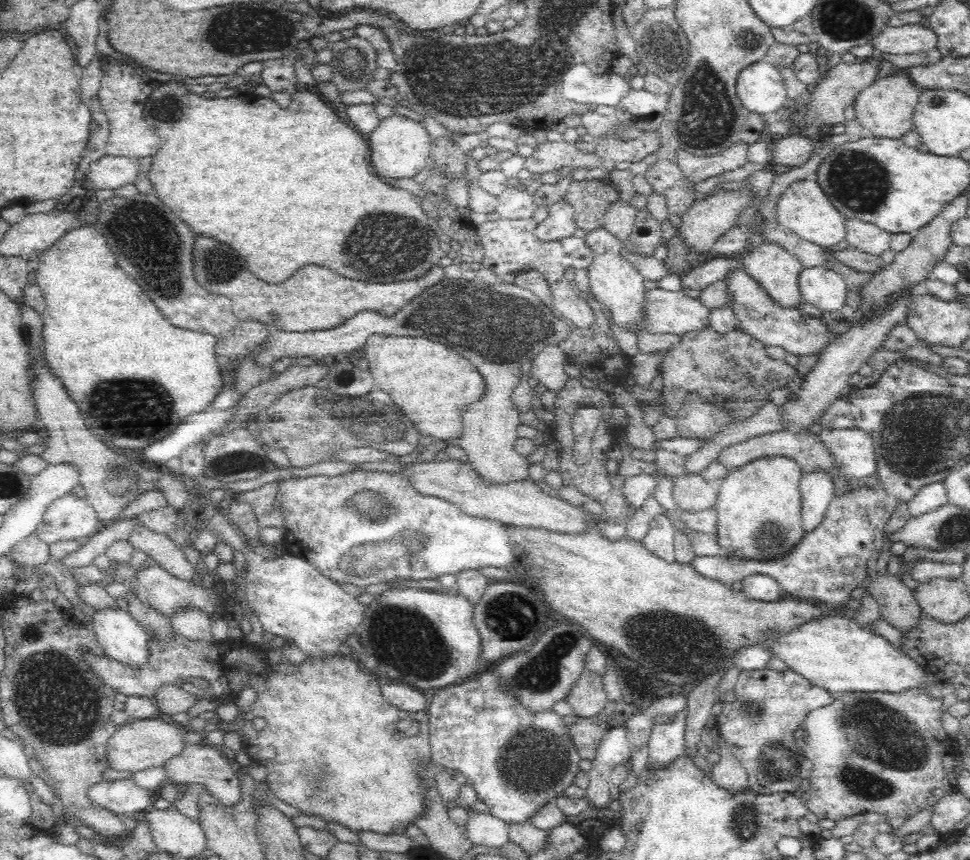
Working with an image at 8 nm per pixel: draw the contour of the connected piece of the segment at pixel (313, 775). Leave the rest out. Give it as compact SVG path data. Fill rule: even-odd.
M146 630L148 635L148 656L146 658L146 664L142 666L130 666L129 664L124 664L123 662L118 662L109 656L98 656L92 654L89 650L86 650L86 647L83 647L82 658L88 663L90 669L96 673L96 676L110 688L114 688L117 693L122 693L124 695L130 696L140 696L140 697L150 697L154 699L156 690L159 688L159 685L170 684L178 685L182 684L182 689L188 692L190 695L194 696L196 700L214 700L217 702L232 702L236 703L239 699L239 693L247 688L252 686L252 689L256 692L256 700L250 705L249 710L241 710L238 708L238 714L234 721L237 718L240 718L244 724L239 729L236 730L236 733L242 737L242 750L250 756L250 759L256 765L262 765L266 767L268 771L268 777L266 782L268 783L271 792L276 795L280 800L284 800L286 804L290 806L295 806L299 808L303 813L306 813L310 816L320 816L324 821L334 821L338 824L342 824L354 832L359 830L370 830L372 832L380 834L403 834L404 830L410 825L413 824L422 814L422 808L424 808L424 792L422 790L422 784L420 784L419 771L423 768L423 763L428 765L431 762L431 745L429 741L429 717L427 716L426 711L412 713L406 712L399 709L396 709L394 705L390 704L388 700L382 695L382 684L378 684L374 680L372 674L364 672L360 668L360 664L356 662L356 658L352 654L330 654L328 656L322 656L318 658L317 656L306 656L306 658L299 664L295 665L287 658L282 658L279 662L271 663L266 657L266 647L265 648L254 648L252 644L244 641L244 638L241 639L231 639L226 638L225 640L190 640L185 636L175 633L174 636L168 636L168 638L159 638L159 636L154 636L149 630ZM196 676L202 676L210 682L210 688L208 690L202 690L193 686L188 682L181 682L186 680L186 678L196 678ZM257 717L263 718L266 721L266 728L261 732L257 732L253 726L253 720ZM404 719L409 719L420 723L420 727L415 736L401 736L399 729L397 728L397 723Z

